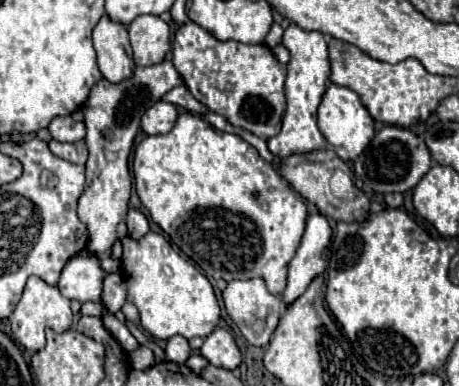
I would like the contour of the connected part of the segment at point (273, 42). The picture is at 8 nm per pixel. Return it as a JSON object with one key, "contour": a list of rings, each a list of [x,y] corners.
{"contour":[[[273,23],[263,43],[265,43],[269,49],[273,49],[273,47],[277,47],[277,45],[281,43],[281,35],[283,35],[283,29],[281,29],[277,23]]]}

